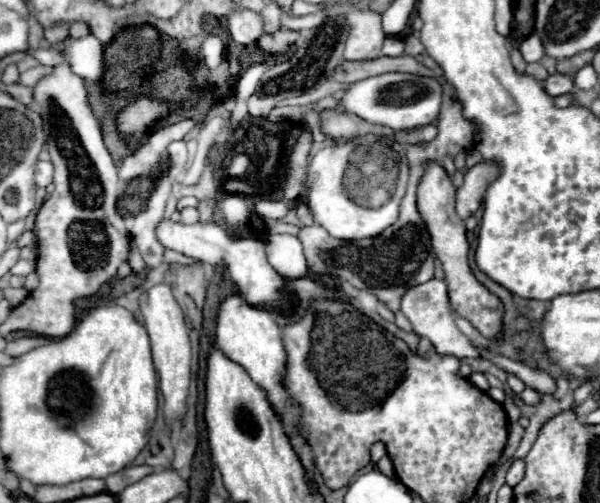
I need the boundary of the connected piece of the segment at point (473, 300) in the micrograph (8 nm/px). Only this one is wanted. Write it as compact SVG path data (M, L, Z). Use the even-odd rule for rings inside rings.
M432 163L426 173L420 179L418 185L418 211L426 219L430 237L432 237L432 247L436 257L442 263L442 269L446 273L446 283L448 283L448 295L452 309L468 319L488 341L498 341L502 337L502 315L504 315L504 305L502 301L488 291L472 273L468 265L468 239L466 239L466 227L464 221L456 213L456 187L452 185L448 173L442 169L442 165Z

